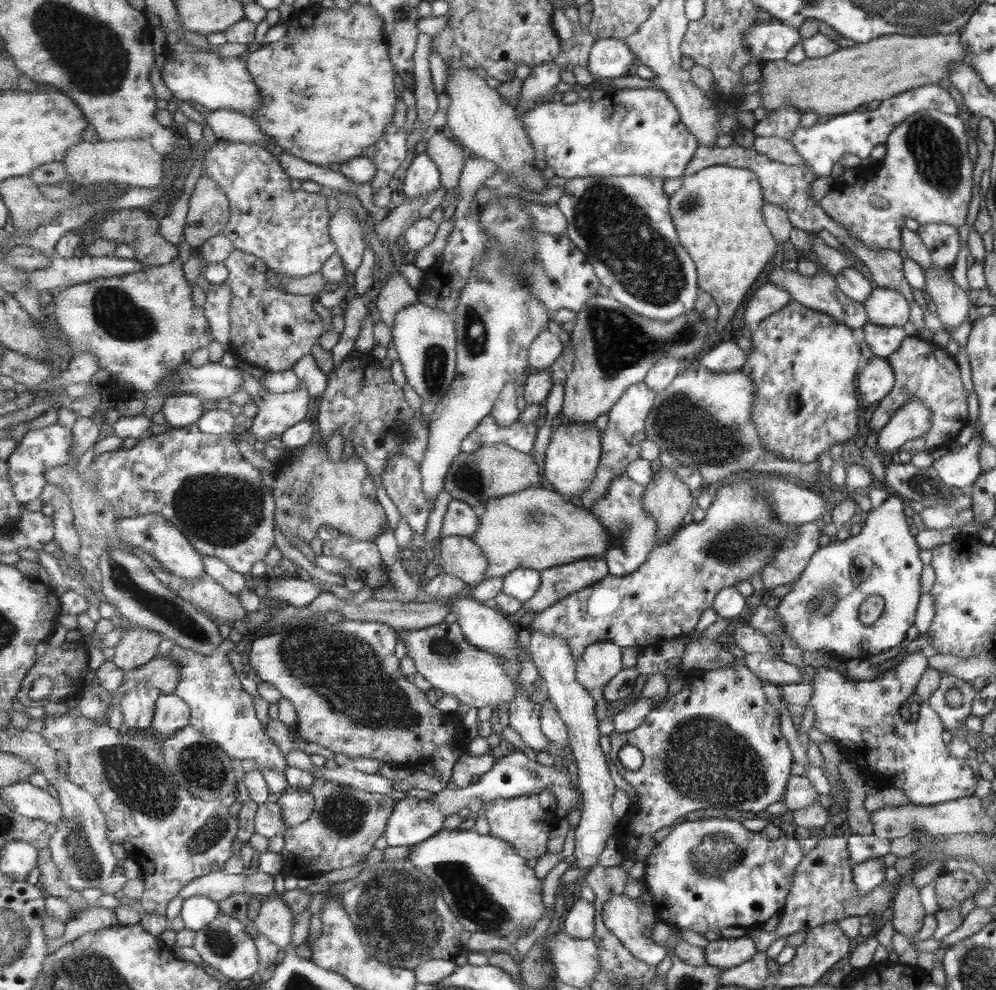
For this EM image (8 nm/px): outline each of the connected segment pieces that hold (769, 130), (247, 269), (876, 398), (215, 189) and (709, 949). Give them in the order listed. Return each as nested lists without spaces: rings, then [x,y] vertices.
[[[783,105],[776,112],[758,120],[752,127],[752,132],[755,137],[773,136],[787,141],[798,127],[800,118],[800,110],[797,110],[796,106]]]
[[[235,249],[224,262],[229,275],[225,282],[232,288],[232,331],[230,350],[237,360],[250,362],[269,371],[293,369],[313,350],[325,332],[321,316],[313,310],[317,296],[295,295],[275,289],[267,282],[268,265],[253,253]]]
[[[871,356],[864,362],[857,377],[857,392],[865,406],[879,402],[894,383],[891,365],[879,357]]]
[[[201,175],[190,200],[185,240],[197,250],[212,236],[221,234],[230,222],[230,200],[217,182]]]
[[[746,935],[725,939],[718,938],[709,941],[702,948],[704,956],[703,964],[725,970],[736,967],[742,962],[747,962],[755,952],[754,942]]]

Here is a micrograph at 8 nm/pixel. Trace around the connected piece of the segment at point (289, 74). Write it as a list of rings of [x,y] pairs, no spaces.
[[[355,2],[348,10],[341,10],[337,7],[322,8],[314,17],[306,20],[307,26],[297,26],[297,22],[293,22],[289,34],[283,40],[267,44],[250,54],[247,60],[248,70],[252,74],[257,88],[261,90],[261,99],[263,99],[261,110],[255,114],[254,119],[261,130],[268,134],[285,152],[321,167],[330,167],[331,164],[341,166],[343,162],[347,162],[353,157],[363,157],[369,148],[375,146],[385,136],[387,127],[392,124],[393,116],[395,116],[399,96],[397,96],[397,86],[395,86],[395,70],[393,70],[392,61],[389,59],[390,52],[387,34],[384,31],[384,20],[371,4],[365,5],[359,2]]]

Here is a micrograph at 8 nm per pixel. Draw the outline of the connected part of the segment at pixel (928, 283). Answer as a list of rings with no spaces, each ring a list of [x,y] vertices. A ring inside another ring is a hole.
[[[927,267],[923,276],[925,279],[922,299],[928,299],[935,304],[936,316],[945,327],[953,328],[966,322],[970,309],[971,298],[951,277],[951,269]]]

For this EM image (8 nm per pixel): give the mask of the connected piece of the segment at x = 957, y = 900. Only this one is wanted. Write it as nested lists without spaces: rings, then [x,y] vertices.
[[[955,871],[940,872],[931,875],[936,904],[939,909],[959,908],[965,899],[969,899],[980,890],[980,881],[973,877],[971,872]]]

